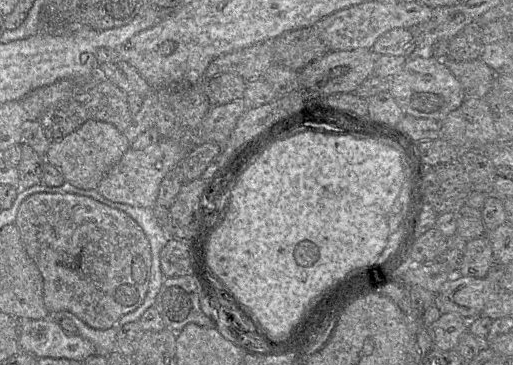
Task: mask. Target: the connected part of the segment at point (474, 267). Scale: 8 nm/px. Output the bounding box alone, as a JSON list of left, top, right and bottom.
[459,235,494,278]

